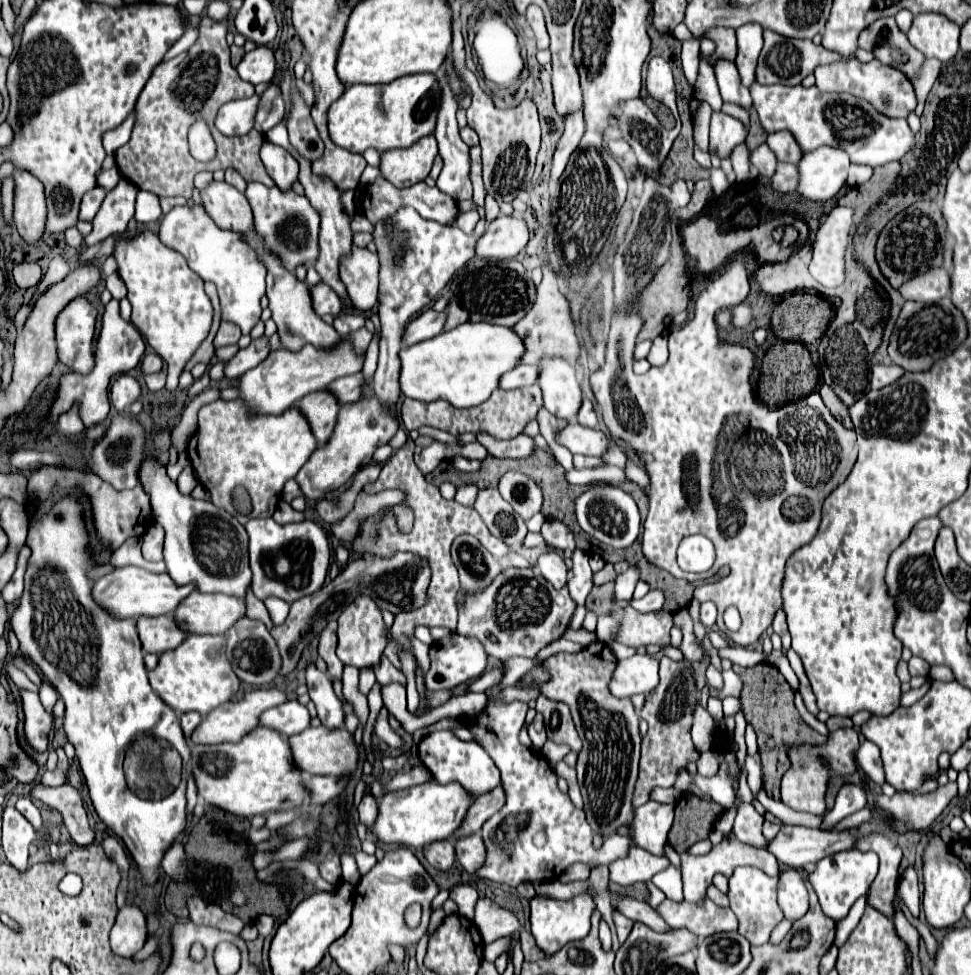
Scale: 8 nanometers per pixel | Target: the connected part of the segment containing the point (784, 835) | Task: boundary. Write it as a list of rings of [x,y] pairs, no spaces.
[[[874,821],[862,825],[860,829],[852,829],[852,831],[820,831],[820,829],[802,827],[802,825],[782,825],[778,835],[764,849],[770,851],[778,859],[778,863],[784,863],[784,865],[790,865],[794,869],[800,869],[802,865],[818,863],[820,859],[824,859],[826,855],[834,855],[836,851],[852,849],[858,835],[866,835],[866,833],[872,833],[872,831],[876,831]]]

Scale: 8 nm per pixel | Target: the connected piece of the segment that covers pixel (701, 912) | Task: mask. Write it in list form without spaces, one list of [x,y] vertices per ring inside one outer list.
[[[708,897],[688,903],[684,901],[672,901],[664,899],[658,907],[656,913],[670,925],[670,927],[686,927],[700,939],[712,935],[712,933],[722,933],[722,931],[736,931],[738,929],[738,919],[732,913],[730,907],[718,907],[714,905]]]

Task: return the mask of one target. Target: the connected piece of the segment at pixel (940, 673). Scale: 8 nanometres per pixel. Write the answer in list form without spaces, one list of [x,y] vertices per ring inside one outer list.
[[[932,667],[930,669],[930,679],[932,681],[954,681],[954,675],[948,667]]]

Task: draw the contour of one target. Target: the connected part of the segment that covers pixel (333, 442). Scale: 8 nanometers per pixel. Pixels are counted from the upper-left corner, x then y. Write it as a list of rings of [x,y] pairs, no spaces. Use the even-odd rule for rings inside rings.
[[[366,397],[362,401],[342,405],[338,421],[336,421],[336,431],[332,431],[332,439],[316,447],[316,451],[310,455],[310,459],[294,477],[302,489],[302,495],[306,499],[318,501],[328,497],[328,493],[346,485],[356,471],[360,471],[362,467],[370,463],[374,451],[380,445],[386,445],[396,431],[398,431],[396,419],[392,419],[392,415],[380,405],[376,397],[370,397],[370,399]]]

